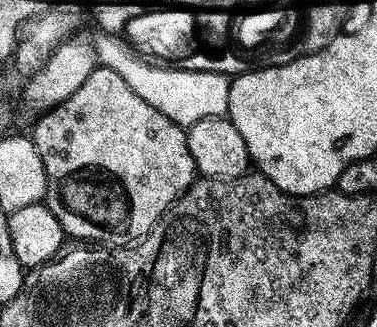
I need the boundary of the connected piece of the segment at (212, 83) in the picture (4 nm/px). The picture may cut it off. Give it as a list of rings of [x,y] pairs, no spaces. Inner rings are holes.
[[[101,33],[98,36],[98,39],[95,39],[98,64],[107,69],[115,69],[115,73],[119,73],[119,77],[123,77],[123,81],[127,81],[127,85],[131,85],[131,89],[135,89],[135,93],[139,93],[139,97],[143,97],[143,101],[147,101],[147,105],[155,105],[155,109],[159,109],[159,113],[163,113],[163,117],[171,117],[171,121],[188,129],[195,121],[203,121],[207,117],[216,115],[224,116],[228,112],[230,76],[221,75],[212,69],[181,71],[177,67],[156,67],[154,63],[148,63],[147,60],[141,58],[124,38],[113,33]]]

